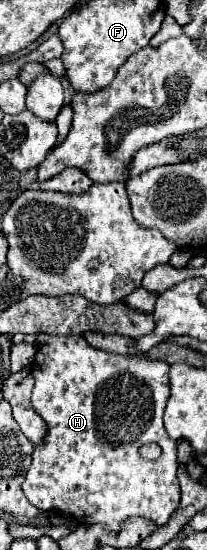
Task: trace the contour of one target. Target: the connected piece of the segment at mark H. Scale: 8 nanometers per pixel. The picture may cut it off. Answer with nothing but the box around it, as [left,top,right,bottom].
[23,334,179,534]

